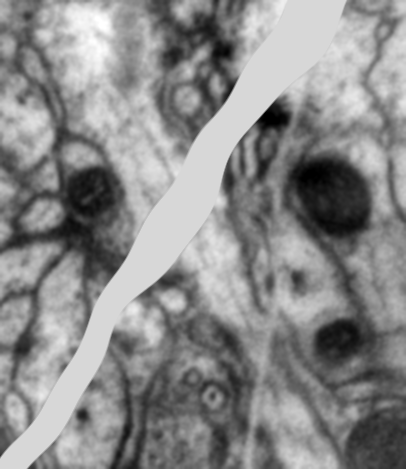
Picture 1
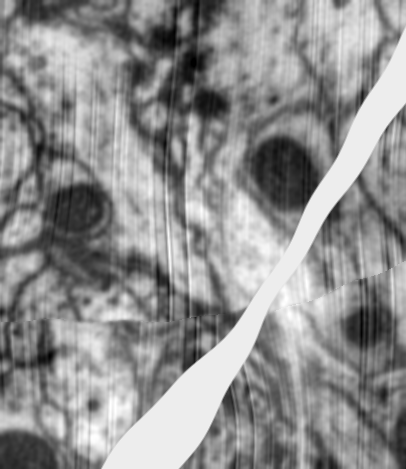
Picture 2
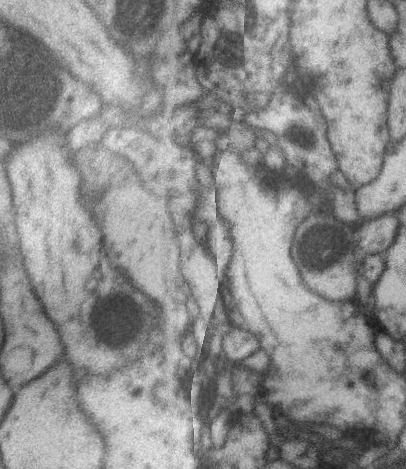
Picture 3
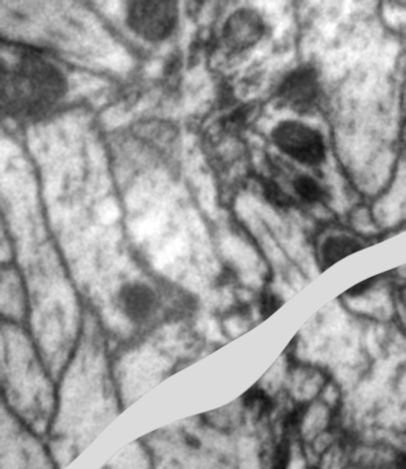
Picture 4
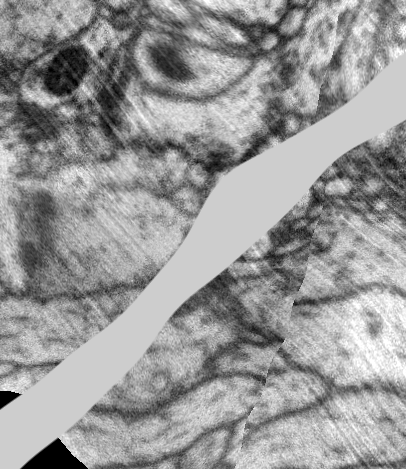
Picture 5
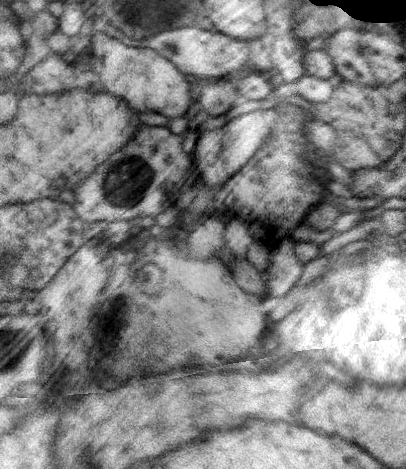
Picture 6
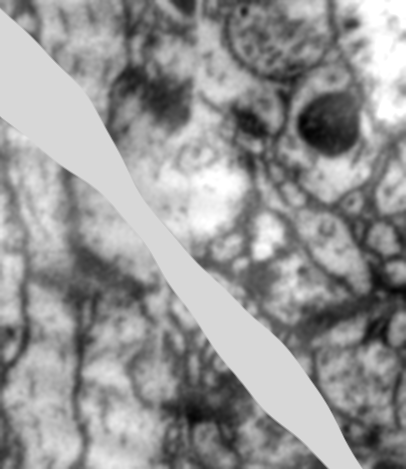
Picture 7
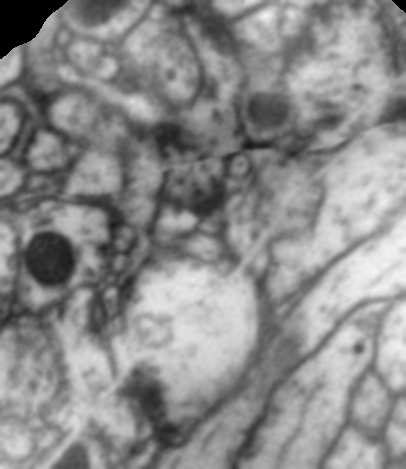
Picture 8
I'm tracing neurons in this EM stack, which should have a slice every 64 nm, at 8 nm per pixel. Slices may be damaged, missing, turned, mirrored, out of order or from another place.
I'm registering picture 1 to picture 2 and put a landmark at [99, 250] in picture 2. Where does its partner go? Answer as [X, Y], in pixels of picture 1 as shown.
[111, 241]

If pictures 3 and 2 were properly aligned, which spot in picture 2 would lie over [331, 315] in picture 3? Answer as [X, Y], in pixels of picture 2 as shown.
[73, 140]

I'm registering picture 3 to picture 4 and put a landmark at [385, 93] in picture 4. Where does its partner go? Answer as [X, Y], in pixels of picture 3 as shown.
[372, 87]

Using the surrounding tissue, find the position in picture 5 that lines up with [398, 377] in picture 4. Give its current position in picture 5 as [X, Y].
[300, 53]

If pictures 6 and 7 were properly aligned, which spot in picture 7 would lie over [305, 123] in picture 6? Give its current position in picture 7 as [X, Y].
[363, 319]

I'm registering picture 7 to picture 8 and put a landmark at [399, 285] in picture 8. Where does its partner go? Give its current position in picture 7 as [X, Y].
[11, 383]

